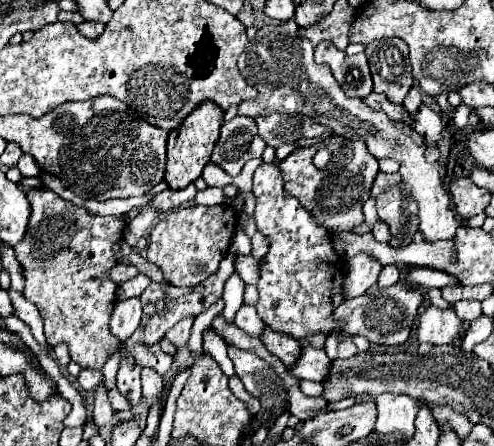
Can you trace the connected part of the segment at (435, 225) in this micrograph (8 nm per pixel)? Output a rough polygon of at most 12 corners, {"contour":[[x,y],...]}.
{"contour":[[294,18],[238,58],[240,116],[308,114],[400,164],[426,240],[454,238],[418,132],[344,94]]}

